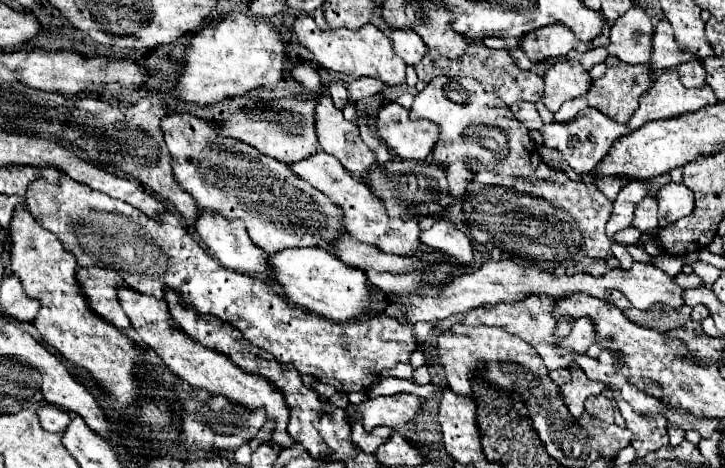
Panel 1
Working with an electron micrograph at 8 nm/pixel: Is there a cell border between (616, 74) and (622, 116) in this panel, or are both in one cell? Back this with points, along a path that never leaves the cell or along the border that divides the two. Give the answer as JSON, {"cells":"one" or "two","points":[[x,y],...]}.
{"cells":"one","points":[[615,96]]}

